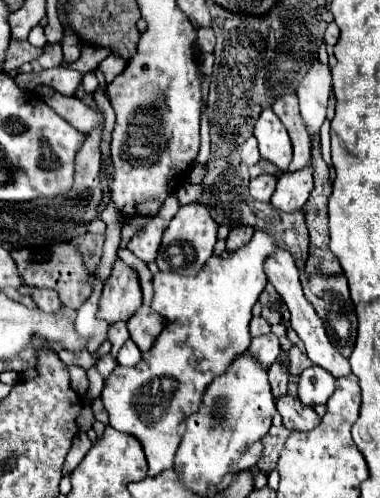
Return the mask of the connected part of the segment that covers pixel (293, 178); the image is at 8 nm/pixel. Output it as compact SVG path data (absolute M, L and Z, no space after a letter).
M313 162L305 166L305 170L281 174L271 204L283 212L303 210L311 190L313 190Z

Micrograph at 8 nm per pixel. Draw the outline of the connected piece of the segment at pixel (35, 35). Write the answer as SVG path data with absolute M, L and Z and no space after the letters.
M40 25L35 26L29 33L28 41L36 47L43 47L47 43L44 28Z

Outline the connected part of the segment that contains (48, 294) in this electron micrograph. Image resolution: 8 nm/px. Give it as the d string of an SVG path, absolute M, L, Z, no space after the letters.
M33 288L31 298L33 298L33 302L35 302L43 312L57 312L57 310L61 308L57 290L51 290L51 288Z

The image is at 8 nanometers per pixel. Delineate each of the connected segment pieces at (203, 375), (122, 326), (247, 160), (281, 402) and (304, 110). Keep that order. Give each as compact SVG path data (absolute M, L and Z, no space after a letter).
M255 230L249 244L241 246L235 252L229 252L227 256L211 256L209 262L195 276L183 276L173 272L157 272L153 276L153 310L157 310L157 314L161 314L167 321L165 332L161 332L153 350L149 350L149 354L145 354L137 366L117 366L113 374L105 380L101 394L103 404L109 412L109 424L115 430L137 436L143 444L149 462L149 476L157 476L173 466L175 450L185 432L185 418L197 412L205 386L217 374L225 372L237 354L249 348L249 320L253 316L251 308L267 286L263 264L265 258L273 254L273 250L277 250L277 240L273 240L273 234L265 230Z
M118 321L112 323L108 327L107 339L111 342L112 348L110 354L117 359L119 350L124 343L130 338L130 334L127 329L126 321Z
M251 136L245 144L243 144L243 148L241 148L241 160L243 160L243 164L247 164L247 166L253 166L253 164L257 164L259 162L259 150L257 150L257 140Z
M291 394L277 398L277 412L283 418L283 426L289 430L313 430L321 422L311 406L301 404L301 400Z
M315 62L311 66L311 70L305 74L303 82L299 84L297 96L299 96L301 118L305 122L309 138L313 142L313 138L319 134L321 124L325 122L327 100L331 96L331 72L329 72L329 68Z

